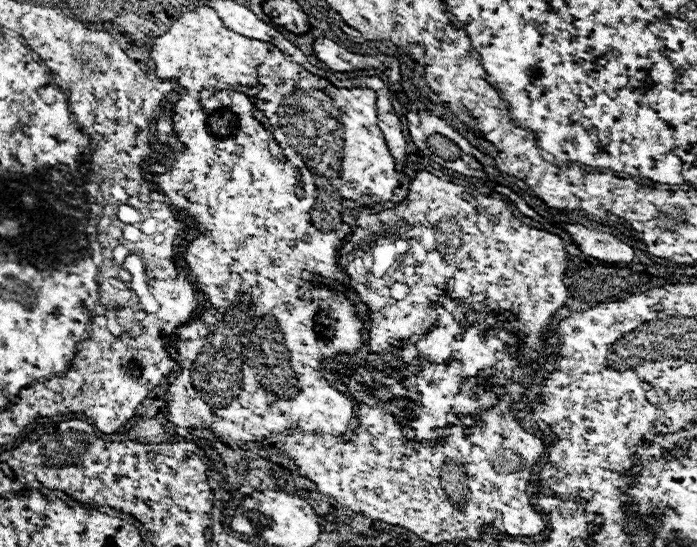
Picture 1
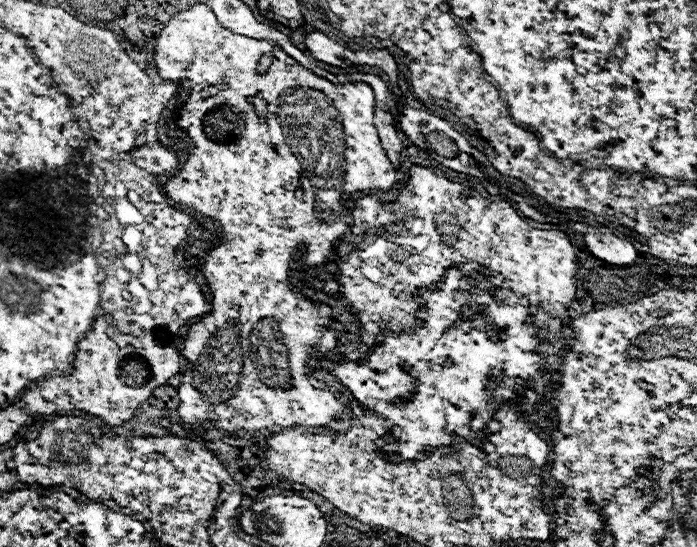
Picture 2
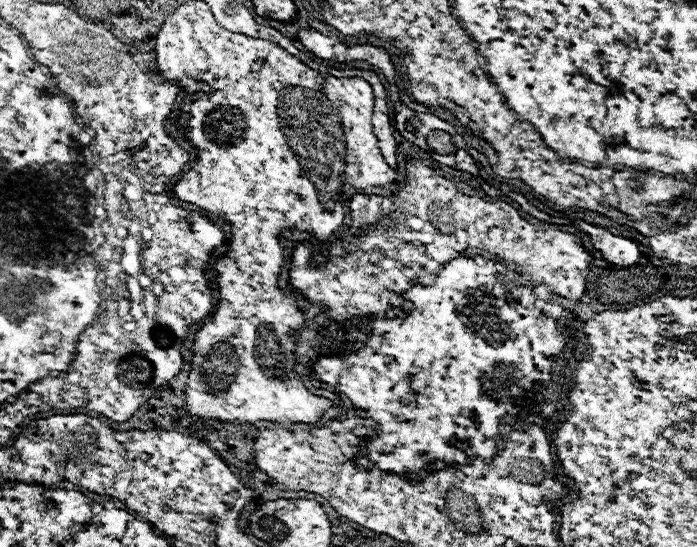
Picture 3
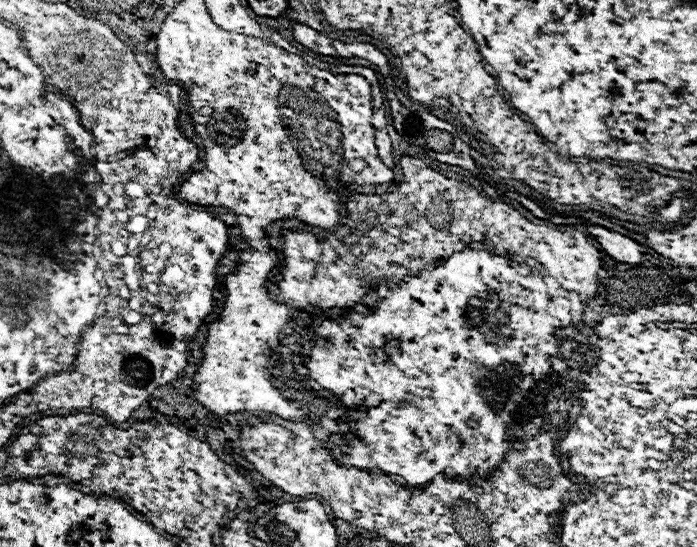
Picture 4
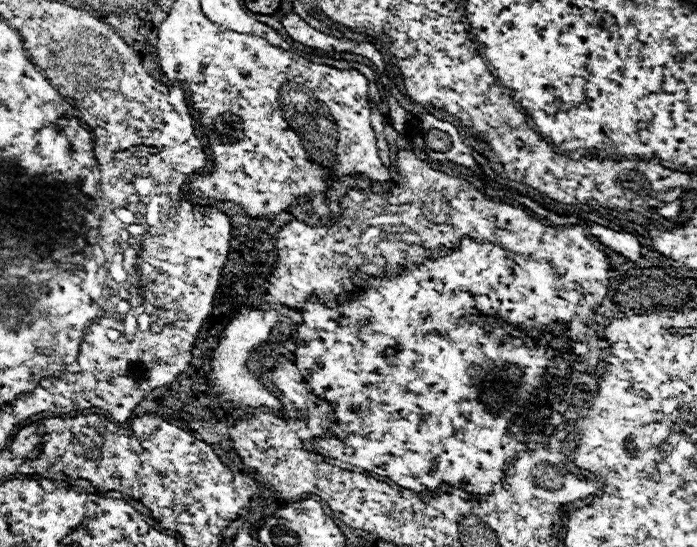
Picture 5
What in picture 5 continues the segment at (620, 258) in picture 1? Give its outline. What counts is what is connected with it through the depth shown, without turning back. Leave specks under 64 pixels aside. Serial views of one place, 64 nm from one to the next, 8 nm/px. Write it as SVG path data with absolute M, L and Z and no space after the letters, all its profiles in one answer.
M590 224L588 226L588 232L598 240L602 242L604 246L608 246L610 250L622 254L624 258L636 262L642 254L640 254L640 242L634 234L628 234L628 232L616 232L612 228L606 228L606 226L600 226L600 224Z

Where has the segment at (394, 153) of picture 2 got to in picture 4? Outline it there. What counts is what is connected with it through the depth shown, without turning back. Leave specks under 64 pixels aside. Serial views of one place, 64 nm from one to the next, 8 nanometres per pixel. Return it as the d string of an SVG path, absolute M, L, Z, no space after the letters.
M376 134L376 146L378 146L378 154L382 156L382 162L388 164L388 168L394 168L394 160L392 160L392 142L388 138L388 134Z

